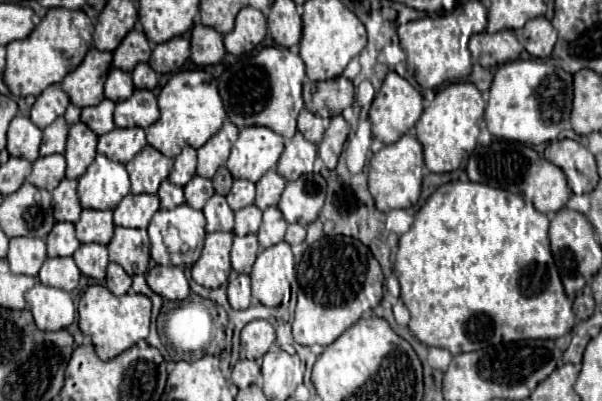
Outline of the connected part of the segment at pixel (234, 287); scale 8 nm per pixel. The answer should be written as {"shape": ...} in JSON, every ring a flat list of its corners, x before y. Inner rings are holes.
{"shape":[[233,275,229,281,229,303,233,309,247,309,251,305,251,279,249,275]]}

